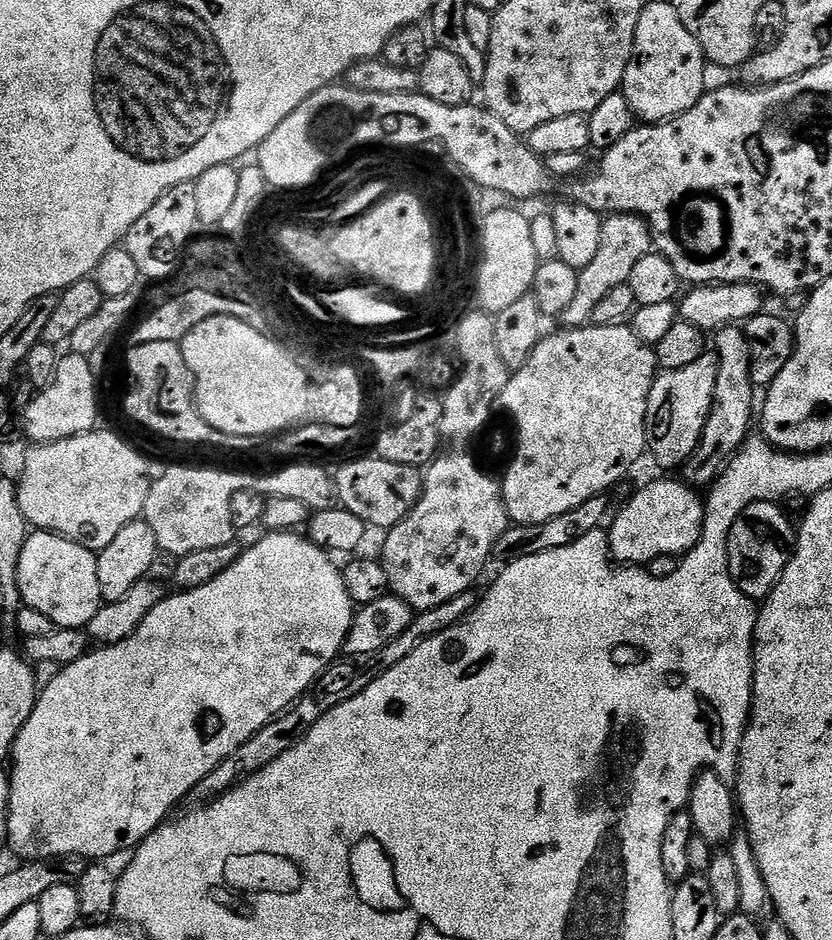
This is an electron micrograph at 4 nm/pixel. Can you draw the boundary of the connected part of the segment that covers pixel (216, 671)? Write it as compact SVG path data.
M269 531L253 548L245 547L236 559L218 578L198 586L194 590L177 591L177 596L165 595L163 600L146 614L142 626L117 644L97 647L89 651L78 662L63 665L58 678L50 686L39 690L34 706L34 714L26 718L26 726L18 734L10 757L10 818L8 819L8 846L20 858L30 860L51 860L62 856L82 856L89 862L104 862L107 856L127 853L160 827L173 815L172 807L184 800L196 787L204 784L206 774L226 762L242 742L250 742L262 726L291 708L301 696L312 689L316 679L335 662L344 651L346 634L354 615L354 605L350 594L346 594L346 582L342 582L342 571L325 549L312 544L295 531Z

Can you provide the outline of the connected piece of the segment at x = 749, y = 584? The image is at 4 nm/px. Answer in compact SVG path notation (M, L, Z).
M756 501L735 520L728 535L728 569L735 585L754 601L763 601L781 578L795 552L798 535L794 524L775 501Z

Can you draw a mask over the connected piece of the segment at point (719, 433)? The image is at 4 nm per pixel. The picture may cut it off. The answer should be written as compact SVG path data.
M729 326L721 328L715 333L714 339L716 339L714 351L718 358L718 382L714 382L714 402L712 403L710 414L706 418L706 426L702 430L702 438L698 442L695 452L682 466L682 479L684 483L691 484L697 490L707 489L714 483L721 470L727 466L728 461L740 451L744 441L748 439L753 431L752 420L754 424L754 412L752 416L752 407L755 404L757 407L758 404L758 396L756 400L758 389L752 383L752 375L750 374L750 346L744 337L743 327Z

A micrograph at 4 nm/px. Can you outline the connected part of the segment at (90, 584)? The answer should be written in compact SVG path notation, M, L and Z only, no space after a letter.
M33 531L26 546L22 546L22 558L18 558L16 573L21 601L46 614L57 628L87 629L102 603L96 558L97 553L55 532Z

